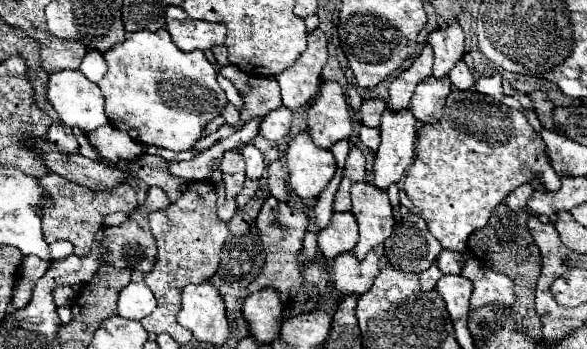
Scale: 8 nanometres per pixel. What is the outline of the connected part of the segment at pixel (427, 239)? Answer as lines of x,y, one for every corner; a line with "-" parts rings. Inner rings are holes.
414,212
404,214
396,222
392,236
386,238
382,248
388,264
402,272
428,270
442,252
442,246
430,234
428,224

